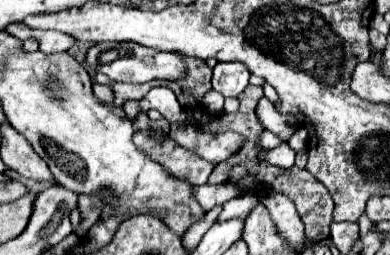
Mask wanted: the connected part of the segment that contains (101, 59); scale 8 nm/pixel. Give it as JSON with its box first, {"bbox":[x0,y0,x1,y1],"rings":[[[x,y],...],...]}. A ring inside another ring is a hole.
{"bbox":[87,42,185,84],"rings":[[[103,42],[103,44],[89,50],[87,62],[95,70],[101,70],[103,74],[107,74],[111,82],[131,82],[131,84],[143,84],[151,80],[175,82],[175,80],[181,80],[181,76],[185,76],[185,56],[177,52],[161,52],[133,42]]]}

